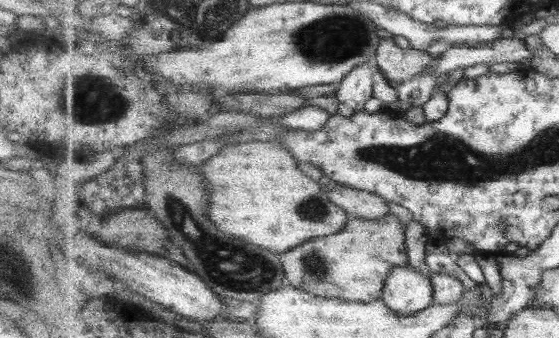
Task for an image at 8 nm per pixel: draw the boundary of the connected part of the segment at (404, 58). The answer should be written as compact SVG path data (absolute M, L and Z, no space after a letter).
M382 38L377 51L375 58L380 74L395 85L424 74L436 62L425 51L399 47L394 38Z

